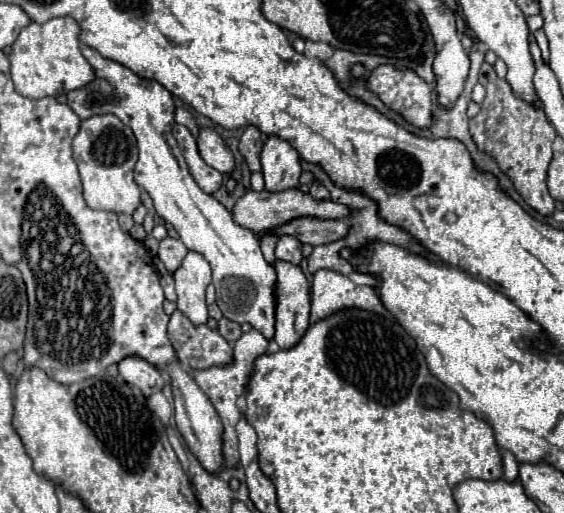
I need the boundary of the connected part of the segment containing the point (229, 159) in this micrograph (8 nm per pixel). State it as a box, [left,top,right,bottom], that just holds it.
[198,127,234,173]

